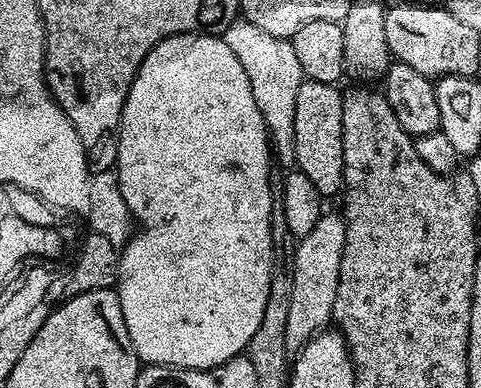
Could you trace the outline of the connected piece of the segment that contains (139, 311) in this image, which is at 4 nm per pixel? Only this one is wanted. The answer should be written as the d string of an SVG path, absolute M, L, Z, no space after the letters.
M209 32L176 34L155 44L155 48L147 52L131 84L127 100L123 104L119 152L115 167L119 188L123 192L123 200L127 200L129 213L133 215L139 227L120 251L115 289L119 296L119 304L123 308L123 320L127 324L127 341L142 363L155 366L178 366L184 370L210 370L246 353L248 342L262 323L271 287L272 196L269 183L271 171L269 158L271 162L269 132L265 129L265 121L259 112L259 104L255 104L255 96L251 92L251 80L247 80L247 72L243 72L243 64L235 60L235 52L227 48L224 37L214 36Z

